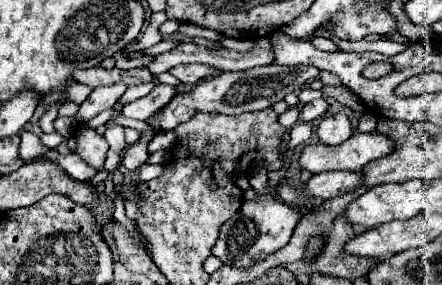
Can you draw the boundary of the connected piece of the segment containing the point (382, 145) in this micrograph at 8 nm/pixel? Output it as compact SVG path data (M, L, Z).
M354 132L338 146L314 144L306 146L300 156L300 166L312 174L328 170L360 172L368 162L380 160L394 152L394 142L380 132Z

